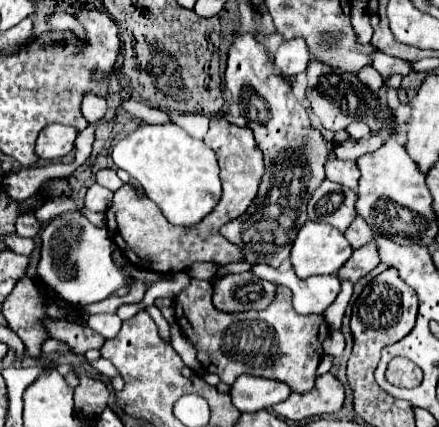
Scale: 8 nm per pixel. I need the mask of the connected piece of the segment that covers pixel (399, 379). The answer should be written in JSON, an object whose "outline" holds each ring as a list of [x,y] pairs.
{"outline":[[[394,357],[394,359],[388,363],[386,379],[388,379],[392,385],[412,389],[412,387],[418,387],[418,385],[422,383],[422,369],[420,369],[418,365],[414,365],[412,361],[408,361],[408,359]]]}

